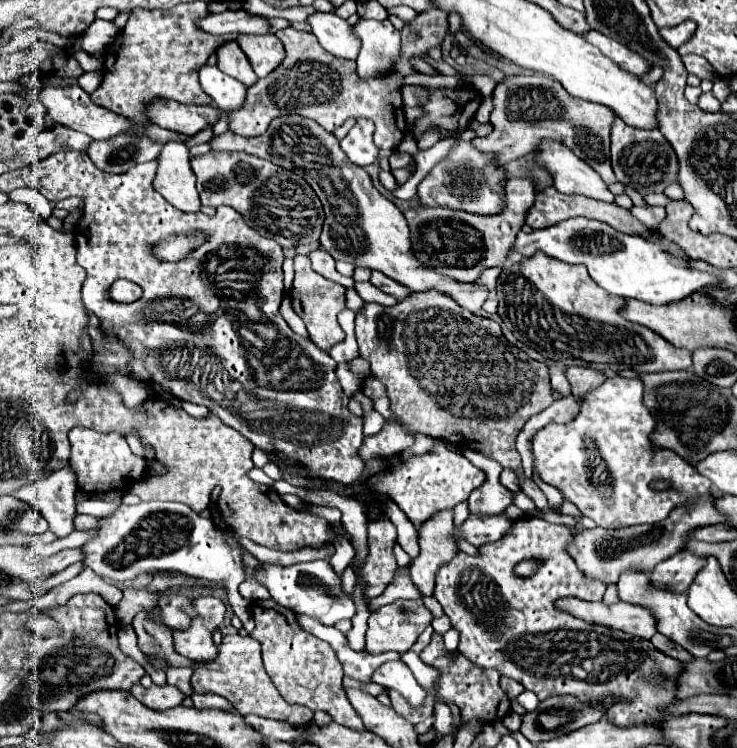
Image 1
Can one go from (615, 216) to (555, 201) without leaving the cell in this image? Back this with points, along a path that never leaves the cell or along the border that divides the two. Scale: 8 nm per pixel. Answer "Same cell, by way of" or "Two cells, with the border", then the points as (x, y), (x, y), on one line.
Same cell, by way of (572, 212)

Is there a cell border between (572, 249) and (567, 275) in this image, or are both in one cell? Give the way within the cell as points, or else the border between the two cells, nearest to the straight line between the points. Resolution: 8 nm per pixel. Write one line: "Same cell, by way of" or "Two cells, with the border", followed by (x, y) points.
Two cells, with the border (544, 252), (545, 255), (551, 256), (557, 261), (561, 260), (566, 264), (583, 265), (583, 267), (588, 269), (589, 275), (594, 282)

